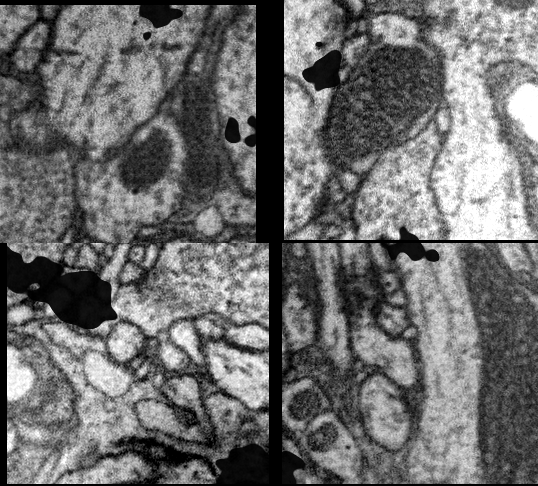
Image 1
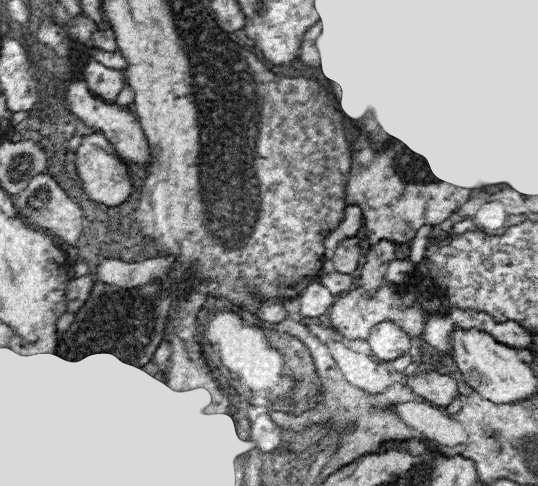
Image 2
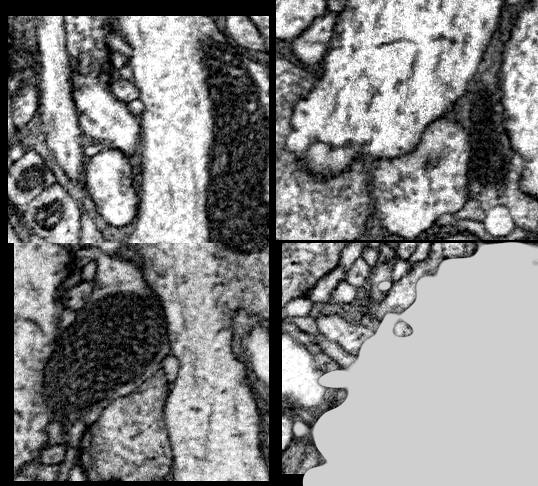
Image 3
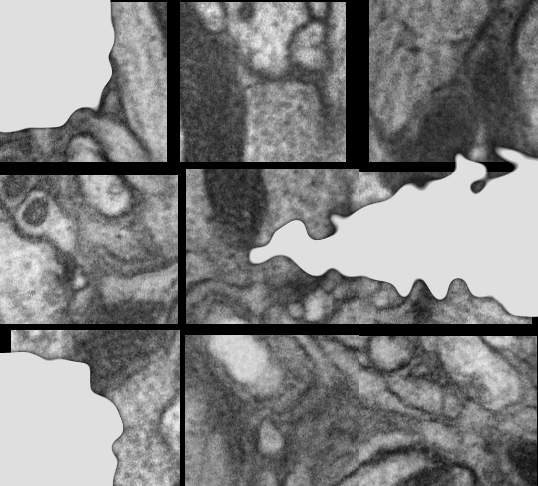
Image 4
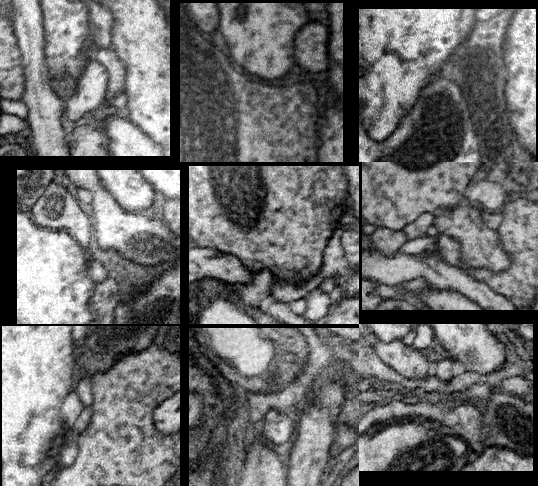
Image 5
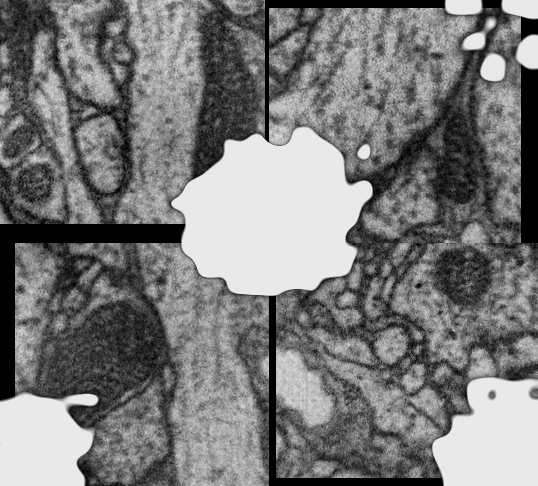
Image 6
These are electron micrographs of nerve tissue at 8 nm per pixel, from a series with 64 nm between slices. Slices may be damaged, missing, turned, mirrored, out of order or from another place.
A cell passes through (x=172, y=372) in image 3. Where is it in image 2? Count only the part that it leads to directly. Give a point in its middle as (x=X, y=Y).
(x=162, y=356)

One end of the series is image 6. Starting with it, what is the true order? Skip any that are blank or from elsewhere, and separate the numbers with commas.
6, 3, 1, 2, 4, 5

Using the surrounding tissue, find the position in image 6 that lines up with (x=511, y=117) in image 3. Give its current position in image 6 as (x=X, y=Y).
(x=486, y=128)

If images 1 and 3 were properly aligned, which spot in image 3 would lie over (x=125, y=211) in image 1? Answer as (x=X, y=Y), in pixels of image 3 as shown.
(x=415, y=204)

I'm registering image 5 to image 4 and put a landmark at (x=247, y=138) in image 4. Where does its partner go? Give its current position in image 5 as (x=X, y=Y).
(x=244, y=138)

